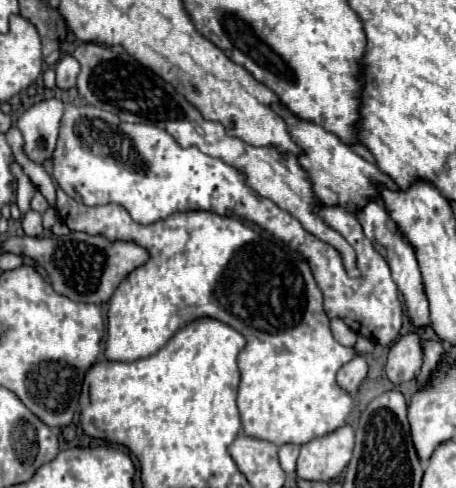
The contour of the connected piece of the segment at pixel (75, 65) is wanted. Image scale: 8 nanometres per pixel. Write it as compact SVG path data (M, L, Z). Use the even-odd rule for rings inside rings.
M64 55L56 63L56 85L60 89L72 89L76 85L78 73L80 73L80 63L72 55Z

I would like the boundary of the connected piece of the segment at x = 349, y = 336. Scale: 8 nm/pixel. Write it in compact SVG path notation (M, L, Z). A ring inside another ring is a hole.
M330 319L330 329L332 329L332 335L334 335L334 339L338 343L342 343L342 345L354 345L356 343L356 337L358 335L344 321Z

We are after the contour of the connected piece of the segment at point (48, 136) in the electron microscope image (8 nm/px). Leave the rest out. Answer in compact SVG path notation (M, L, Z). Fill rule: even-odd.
M44 99L32 105L18 119L18 129L24 135L24 151L36 163L44 163L52 157L58 139L60 117L64 111L64 103L60 99Z

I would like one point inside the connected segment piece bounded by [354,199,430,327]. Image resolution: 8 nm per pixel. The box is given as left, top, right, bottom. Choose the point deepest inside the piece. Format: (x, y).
(378, 227)

